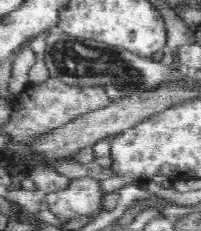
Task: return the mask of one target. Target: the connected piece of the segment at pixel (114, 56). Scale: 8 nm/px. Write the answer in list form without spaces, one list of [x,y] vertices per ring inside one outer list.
[[[58,26],[46,37],[44,63],[50,76],[68,85],[105,86],[116,85],[122,96],[151,92],[169,80],[185,80],[185,77],[170,65],[153,61],[151,57],[137,56],[120,46],[109,46],[87,38],[75,38]]]

